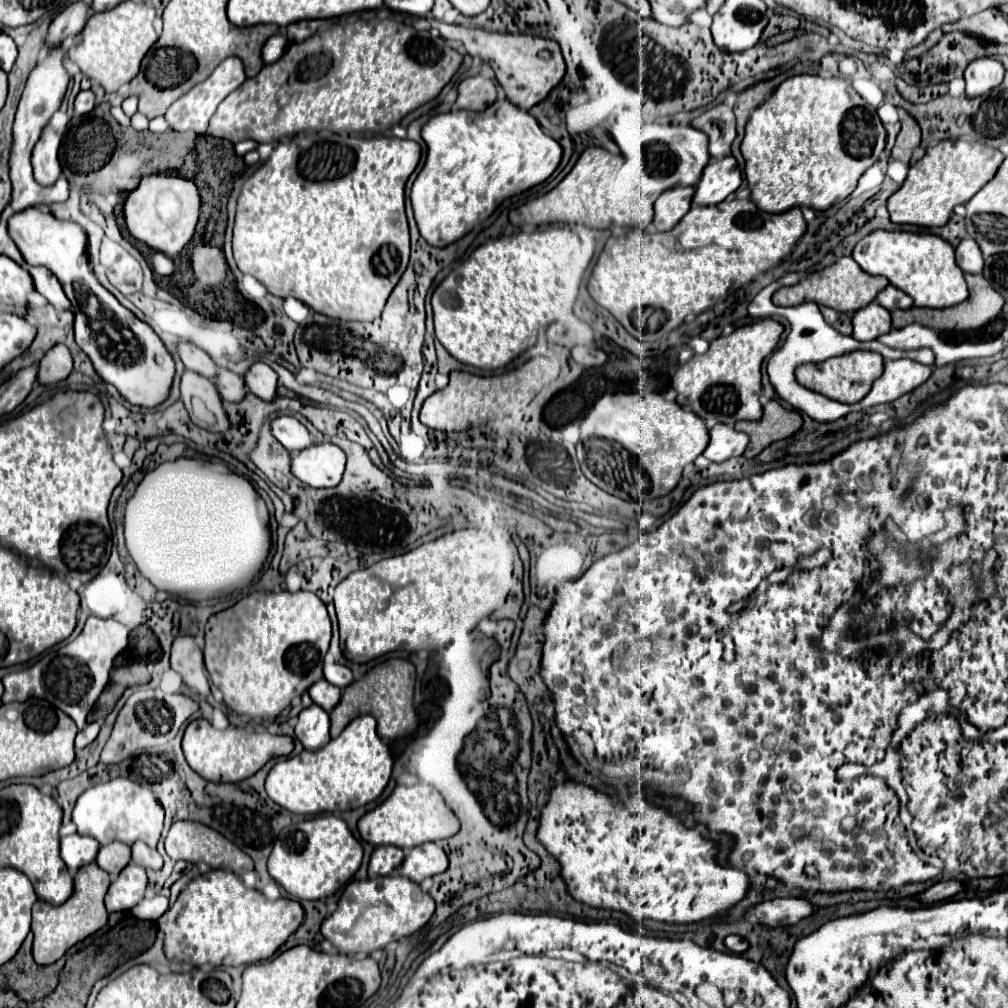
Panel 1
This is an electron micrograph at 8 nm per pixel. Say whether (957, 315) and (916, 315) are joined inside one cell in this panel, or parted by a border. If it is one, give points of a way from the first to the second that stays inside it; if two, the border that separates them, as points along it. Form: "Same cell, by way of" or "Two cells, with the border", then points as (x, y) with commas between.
Same cell, by way of (936, 322)

